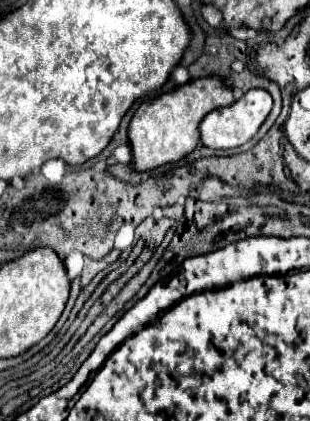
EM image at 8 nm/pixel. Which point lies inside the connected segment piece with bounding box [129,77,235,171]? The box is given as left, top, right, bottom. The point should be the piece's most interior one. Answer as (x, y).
(164, 129)

